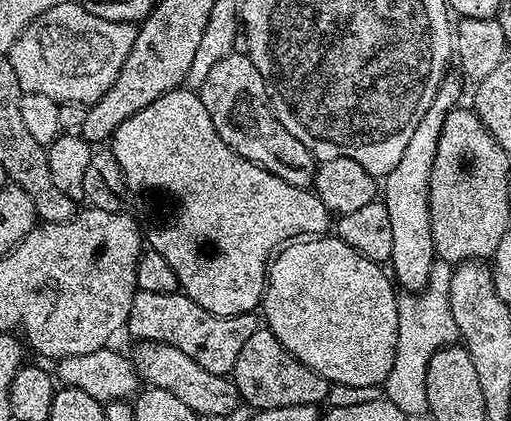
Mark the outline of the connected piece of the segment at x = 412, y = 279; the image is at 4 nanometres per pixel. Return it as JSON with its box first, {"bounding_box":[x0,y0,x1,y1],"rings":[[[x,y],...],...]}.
{"bounding_box":[382,78,461,292],"rings":[[[444,78],[439,81],[434,98],[424,112],[424,117],[418,122],[414,134],[410,134],[406,154],[402,154],[398,166],[394,166],[394,170],[390,170],[382,180],[382,202],[386,206],[386,211],[390,213],[390,226],[394,238],[390,272],[395,283],[404,292],[420,292],[430,278],[432,265],[438,260],[430,230],[428,183],[430,170],[434,166],[434,154],[438,154],[438,138],[442,134],[442,126],[453,108],[461,103],[461,81],[456,80]]]}

